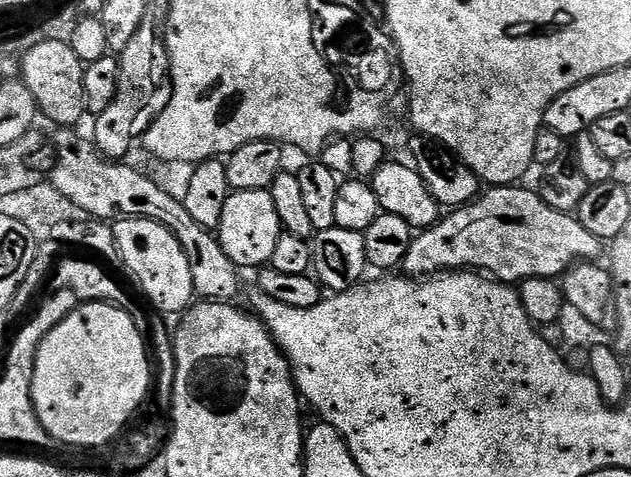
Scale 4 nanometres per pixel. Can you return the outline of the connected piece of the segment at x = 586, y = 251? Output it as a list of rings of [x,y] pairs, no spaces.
[[[494,185],[489,188],[487,193],[479,194],[478,198],[473,203],[467,203],[464,207],[451,210],[449,213],[443,214],[438,222],[433,223],[431,227],[425,228],[421,233],[415,234],[414,239],[410,243],[408,253],[404,257],[401,270],[410,277],[429,277],[439,273],[448,271],[461,271],[463,269],[473,269],[478,273],[485,273],[487,276],[493,277],[495,280],[501,281],[507,285],[521,284],[523,279],[554,279],[561,276],[567,267],[574,266],[576,261],[594,261],[599,257],[598,254],[603,254],[603,240],[592,237],[592,233],[588,233],[588,229],[584,229],[584,225],[580,225],[580,221],[573,214],[565,211],[557,211],[548,205],[544,205],[544,201],[538,196],[537,190],[530,189],[525,191],[522,185]]]

